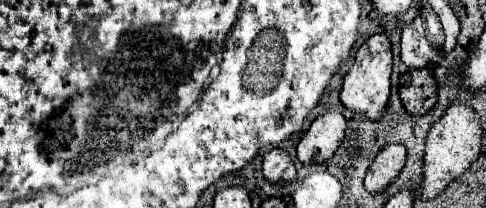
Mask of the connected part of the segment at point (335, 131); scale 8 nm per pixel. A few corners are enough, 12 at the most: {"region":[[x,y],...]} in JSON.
{"region":[[341,111],[317,117],[297,145],[305,165],[327,161],[341,145]]}

